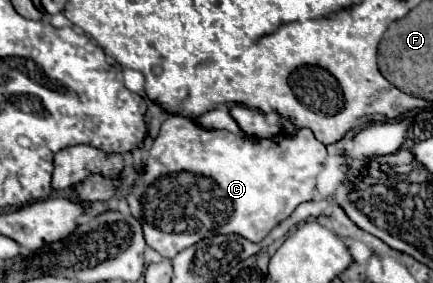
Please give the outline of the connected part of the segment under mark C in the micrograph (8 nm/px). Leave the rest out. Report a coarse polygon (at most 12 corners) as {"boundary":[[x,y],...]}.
{"boundary":[[169,115],[129,197],[173,259],[263,241],[315,199],[327,149]]}

